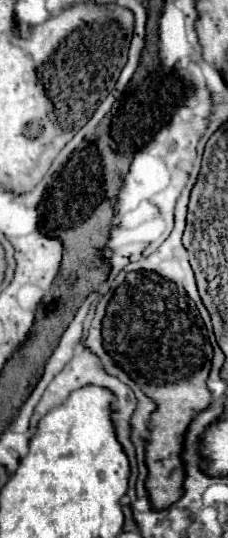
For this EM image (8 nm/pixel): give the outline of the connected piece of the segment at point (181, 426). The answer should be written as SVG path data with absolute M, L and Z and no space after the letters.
M127 271L125 281L115 289L113 297L107 303L105 317L101 323L103 347L113 357L113 361L141 387L141 391L157 405L151 413L151 437L145 445L145 465L149 475L145 479L145 489L149 493L151 507L155 511L163 511L171 507L183 495L183 469L181 469L181 441L183 433L199 411L203 411L211 403L211 393L205 385L209 375L209 359L211 359L211 345L205 333L205 325L199 317L195 303L187 297L187 293L177 289L175 283L159 277L151 271Z

